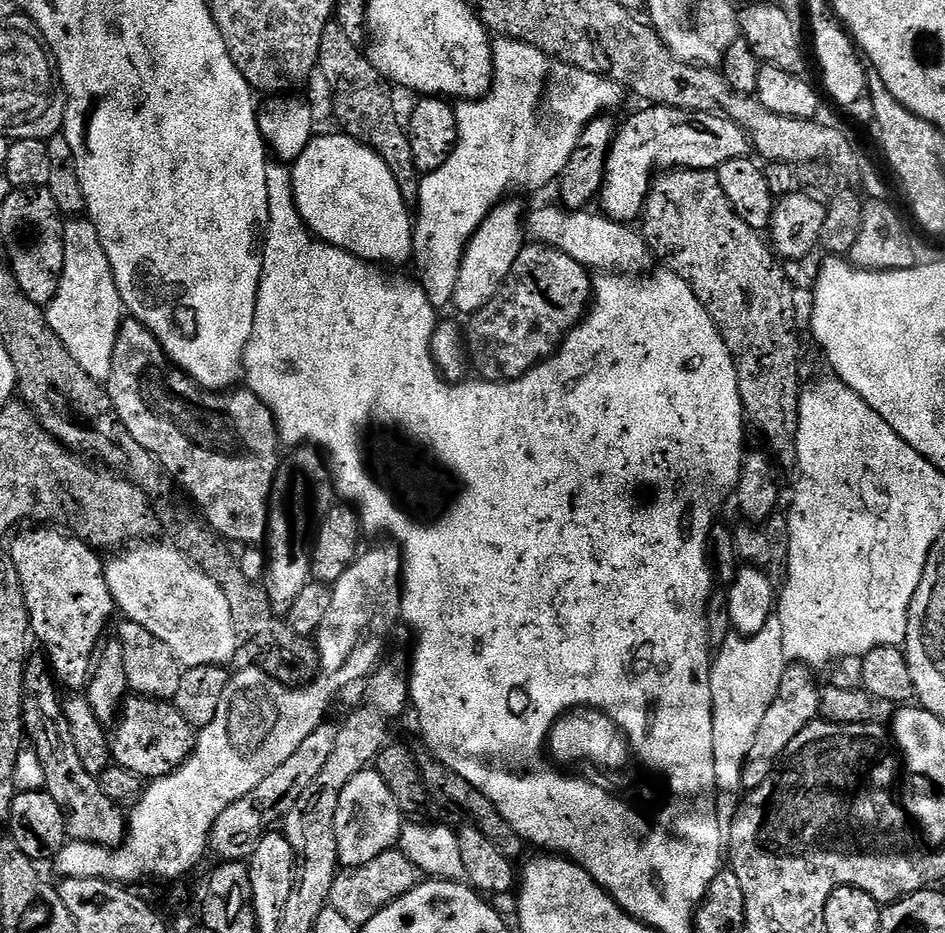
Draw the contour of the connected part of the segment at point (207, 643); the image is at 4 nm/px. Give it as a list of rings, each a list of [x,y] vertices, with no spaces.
[[[140,542],[140,543],[137,543],[135,546],[129,547],[129,548],[132,548],[132,549],[129,550],[129,552],[121,551],[119,554],[116,554],[116,555],[121,554],[121,556],[116,556],[116,557],[113,558],[112,561],[108,560],[107,563],[105,563],[105,565],[104,565],[105,580],[109,584],[110,594],[113,596],[113,602],[115,604],[115,607],[117,609],[119,609],[120,612],[124,611],[125,614],[128,615],[129,618],[132,619],[133,622],[136,623],[138,627],[145,628],[145,630],[146,630],[145,633],[147,633],[147,635],[149,637],[161,640],[162,643],[165,643],[166,646],[169,647],[170,650],[173,652],[174,658],[176,658],[178,663],[180,663],[180,665],[182,665],[185,669],[197,668],[198,666],[202,666],[203,664],[219,664],[221,666],[224,666],[224,665],[227,665],[229,662],[232,662],[235,658],[237,638],[236,638],[235,632],[234,632],[234,622],[232,622],[231,618],[230,618],[230,602],[226,602],[226,594],[222,594],[222,590],[218,586],[218,582],[214,582],[214,578],[210,578],[209,576],[207,576],[207,574],[205,574],[205,572],[203,572],[202,569],[198,568],[196,566],[195,562],[192,561],[191,558],[188,555],[186,555],[185,552],[180,551],[179,548],[173,546],[171,543],[168,543],[168,542],[165,542],[165,544],[152,544],[152,543],[156,543],[156,542]]]

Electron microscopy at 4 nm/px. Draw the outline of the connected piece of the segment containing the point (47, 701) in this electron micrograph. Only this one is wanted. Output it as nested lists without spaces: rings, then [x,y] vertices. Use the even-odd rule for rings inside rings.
[[[43,655],[27,657],[24,688],[24,731],[31,747],[36,750],[45,771],[45,789],[64,811],[68,840],[88,840],[91,844],[119,846],[126,835],[126,816],[100,789],[100,780],[83,770],[71,738],[70,726],[64,717],[62,696],[56,693],[58,680],[53,668]]]

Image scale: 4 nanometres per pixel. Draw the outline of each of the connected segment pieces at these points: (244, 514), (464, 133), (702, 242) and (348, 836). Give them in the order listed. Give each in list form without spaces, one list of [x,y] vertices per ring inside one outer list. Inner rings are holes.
[[[131,318],[120,326],[106,391],[112,399],[116,419],[120,423],[128,420],[126,430],[132,428],[129,434],[134,442],[147,450],[165,473],[192,495],[193,502],[204,511],[202,516],[207,527],[233,545],[256,546],[267,537],[268,499],[278,470],[278,434],[271,410],[254,393],[247,390],[209,392],[201,388],[183,372],[169,366],[156,335]]]
[[[496,38],[491,41],[492,51],[492,85],[488,92],[483,97],[475,100],[462,100],[455,105],[456,109],[456,125],[458,126],[458,138],[456,139],[456,148],[450,154],[450,158],[446,158],[446,162],[442,162],[442,166],[438,166],[438,170],[427,173],[420,181],[420,203],[417,215],[414,220],[414,235],[412,237],[412,250],[414,253],[414,264],[417,264],[416,272],[419,277],[418,283],[420,289],[426,294],[426,298],[430,298],[430,302],[437,310],[444,310],[444,307],[452,304],[454,298],[454,286],[457,285],[458,272],[460,263],[463,260],[464,249],[471,242],[472,235],[478,230],[478,226],[483,222],[484,217],[489,211],[496,207],[505,199],[504,191],[511,184],[517,184],[518,187],[534,194],[546,189],[551,183],[557,183],[561,174],[566,170],[566,165],[570,162],[570,157],[574,154],[574,149],[578,144],[578,130],[572,132],[556,132],[556,128],[548,128],[544,124],[540,124],[542,114],[540,109],[547,88],[546,75],[543,72],[544,68],[544,52],[538,50],[534,46],[530,46],[521,40],[509,40],[507,38]]]
[[[675,169],[670,170],[664,173],[661,173],[654,181],[652,188],[650,192],[648,193],[647,202],[645,204],[644,211],[642,213],[642,221],[640,224],[640,232],[643,236],[645,245],[647,246],[647,249],[651,252],[654,251],[655,254],[665,263],[663,264],[669,271],[674,272],[678,274],[680,278],[682,278],[684,281],[687,282],[687,284],[694,290],[695,296],[698,298],[700,302],[702,302],[703,308],[707,311],[708,314],[710,314],[713,321],[715,321],[717,327],[720,330],[720,334],[723,338],[723,341],[726,342],[727,349],[730,350],[733,360],[736,363],[736,377],[738,378],[738,386],[739,386],[739,396],[742,398],[743,402],[743,408],[745,412],[745,417],[747,418],[747,421],[749,422],[749,425],[752,427],[752,425],[762,434],[762,438],[764,440],[763,447],[765,448],[765,451],[769,454],[769,457],[771,458],[772,462],[780,469],[782,468],[790,468],[792,469],[799,463],[799,460],[797,458],[797,430],[798,430],[798,422],[800,421],[800,394],[802,391],[802,383],[800,384],[800,358],[802,356],[802,348],[800,346],[800,336],[797,332],[798,330],[798,312],[796,310],[796,296],[794,293],[796,293],[795,286],[791,283],[787,275],[785,274],[785,270],[783,265],[779,262],[779,259],[777,258],[776,254],[773,252],[773,249],[769,246],[769,243],[764,239],[762,240],[761,236],[763,236],[757,229],[752,228],[748,225],[746,225],[746,222],[742,220],[742,218],[739,218],[737,212],[734,210],[732,206],[730,206],[730,200],[728,197],[726,197],[725,190],[722,189],[721,186],[721,180],[718,178],[716,172],[711,169]]]
[[[375,770],[354,774],[334,802],[333,826],[337,840],[337,858],[345,869],[360,868],[374,862],[374,858],[383,852],[397,847],[402,829],[402,809]]]

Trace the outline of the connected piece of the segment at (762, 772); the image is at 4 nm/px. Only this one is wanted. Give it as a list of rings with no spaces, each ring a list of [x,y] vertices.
[[[795,665],[793,669],[785,669],[778,694],[766,711],[758,732],[756,732],[751,751],[744,762],[741,772],[741,787],[745,791],[757,789],[766,782],[766,778],[775,771],[777,762],[783,757],[786,746],[817,717],[819,703],[817,687],[813,686],[809,678],[811,675],[803,665]]]

